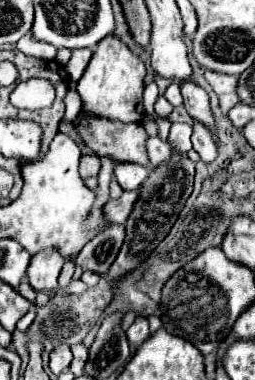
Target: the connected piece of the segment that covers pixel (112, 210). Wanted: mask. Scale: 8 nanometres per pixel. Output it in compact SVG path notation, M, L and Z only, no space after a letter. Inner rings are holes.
M125 192L125 194L121 194L119 198L115 198L115 200L109 200L105 206L103 206L103 212L105 212L105 216L109 216L109 222L113 222L113 224L123 224L125 220L127 220L127 216L129 216L129 212L131 212L131 208L133 208L133 202L137 200L137 192Z

